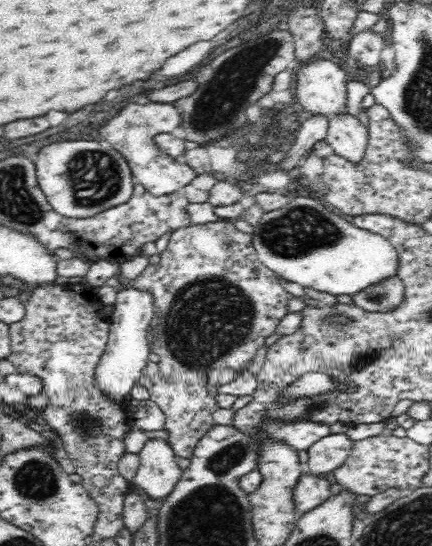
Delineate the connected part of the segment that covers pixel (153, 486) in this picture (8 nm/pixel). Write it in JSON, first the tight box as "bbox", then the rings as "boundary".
{"bbox":[134,437,183,498],"boundary":[[[149,437],[141,452],[140,464],[134,478],[137,488],[143,488],[151,498],[165,498],[174,489],[183,471],[169,441]]]}

